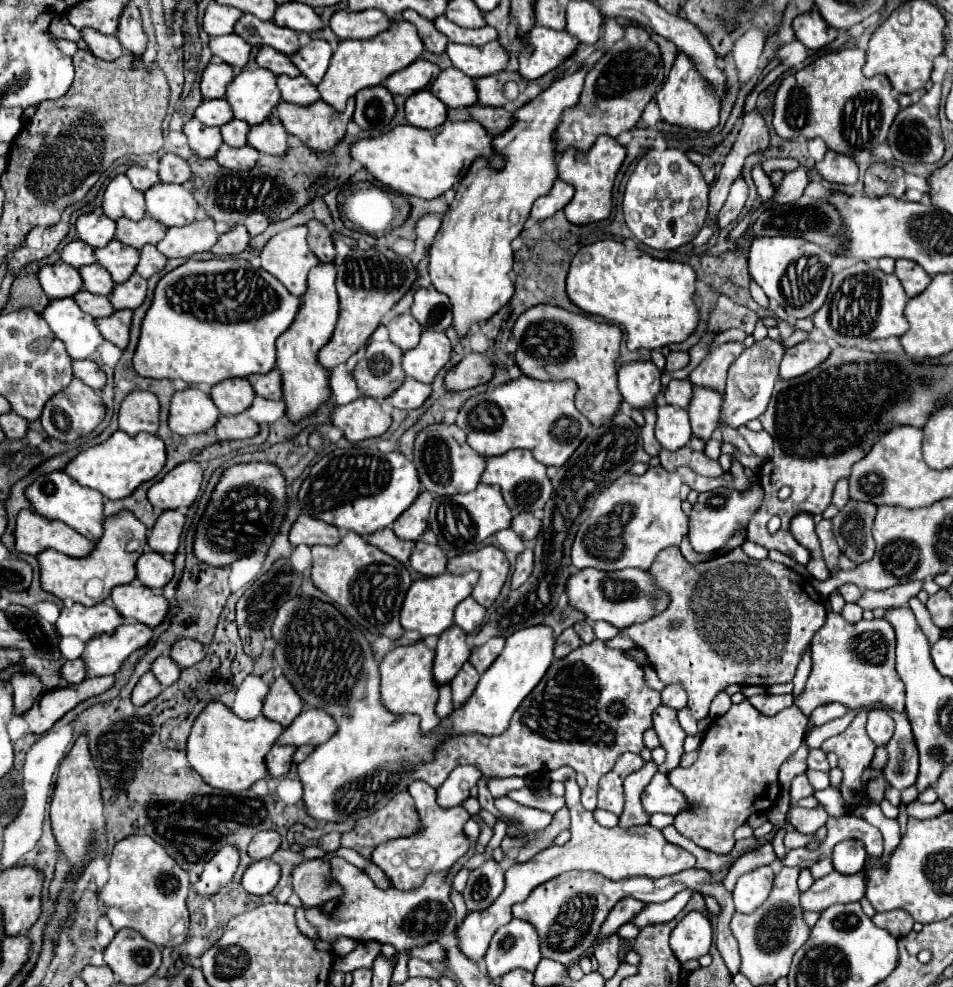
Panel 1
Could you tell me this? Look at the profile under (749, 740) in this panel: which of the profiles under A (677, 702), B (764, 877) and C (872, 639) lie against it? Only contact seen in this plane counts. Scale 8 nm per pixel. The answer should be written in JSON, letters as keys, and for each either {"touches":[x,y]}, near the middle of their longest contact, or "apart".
{"A":"apart","B":"apart","C":{"touches":[801,711]}}

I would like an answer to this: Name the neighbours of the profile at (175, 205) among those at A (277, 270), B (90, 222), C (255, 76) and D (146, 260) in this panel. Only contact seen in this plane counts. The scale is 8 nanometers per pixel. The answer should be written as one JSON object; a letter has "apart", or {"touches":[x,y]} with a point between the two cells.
{"A":"apart","B":"apart","C":"apart","D":"apart"}

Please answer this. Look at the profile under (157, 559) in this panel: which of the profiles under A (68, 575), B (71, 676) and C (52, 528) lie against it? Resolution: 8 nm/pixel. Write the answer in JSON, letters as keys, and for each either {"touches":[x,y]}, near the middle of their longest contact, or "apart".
{"A":{"touches":[136,565]},"B":"apart","C":"apart"}

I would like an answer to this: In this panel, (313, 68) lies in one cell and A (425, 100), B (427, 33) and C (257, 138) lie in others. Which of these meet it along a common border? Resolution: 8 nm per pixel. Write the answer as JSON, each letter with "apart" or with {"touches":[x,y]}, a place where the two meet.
{"A":"apart","B":"apart","C":"apart"}

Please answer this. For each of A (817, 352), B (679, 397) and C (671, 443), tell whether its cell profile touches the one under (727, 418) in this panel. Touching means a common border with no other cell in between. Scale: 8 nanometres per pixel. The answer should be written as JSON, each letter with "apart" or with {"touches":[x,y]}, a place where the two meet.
{"A":{"touches":[779,364]},"B":"apart","C":"apart"}

